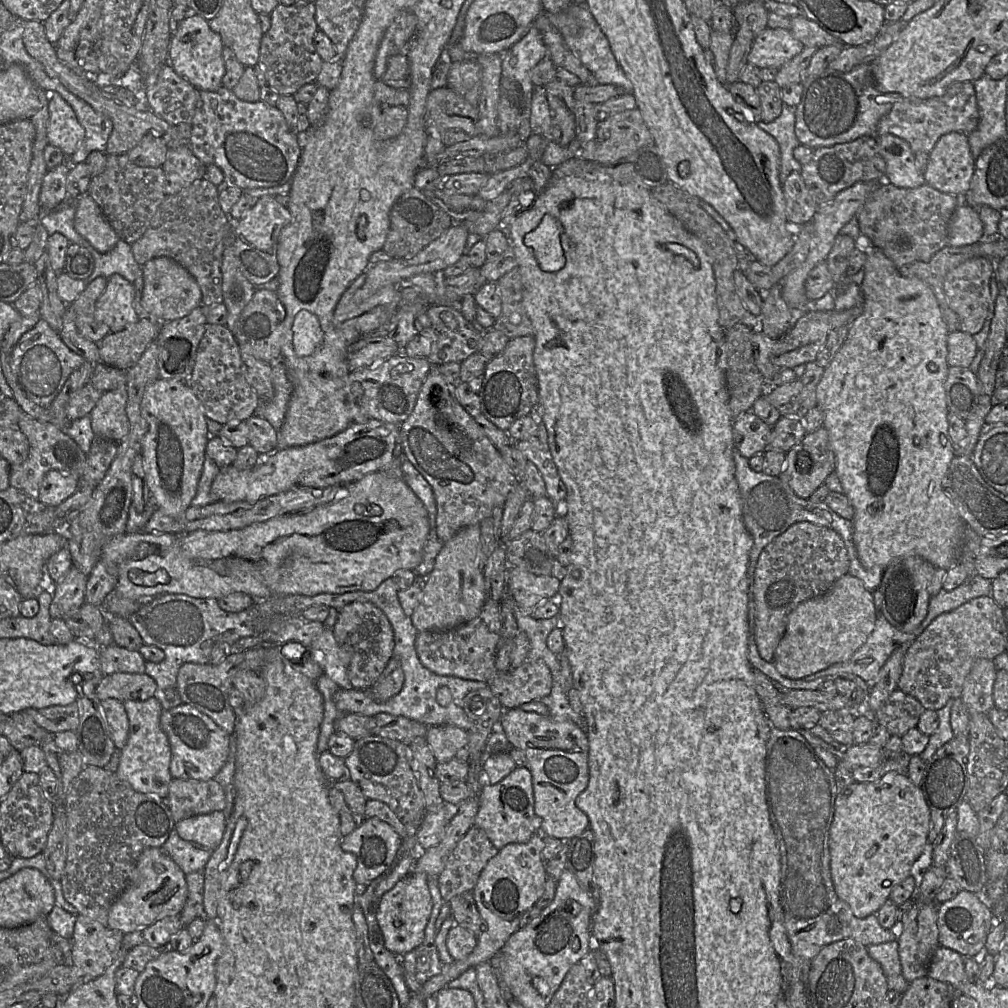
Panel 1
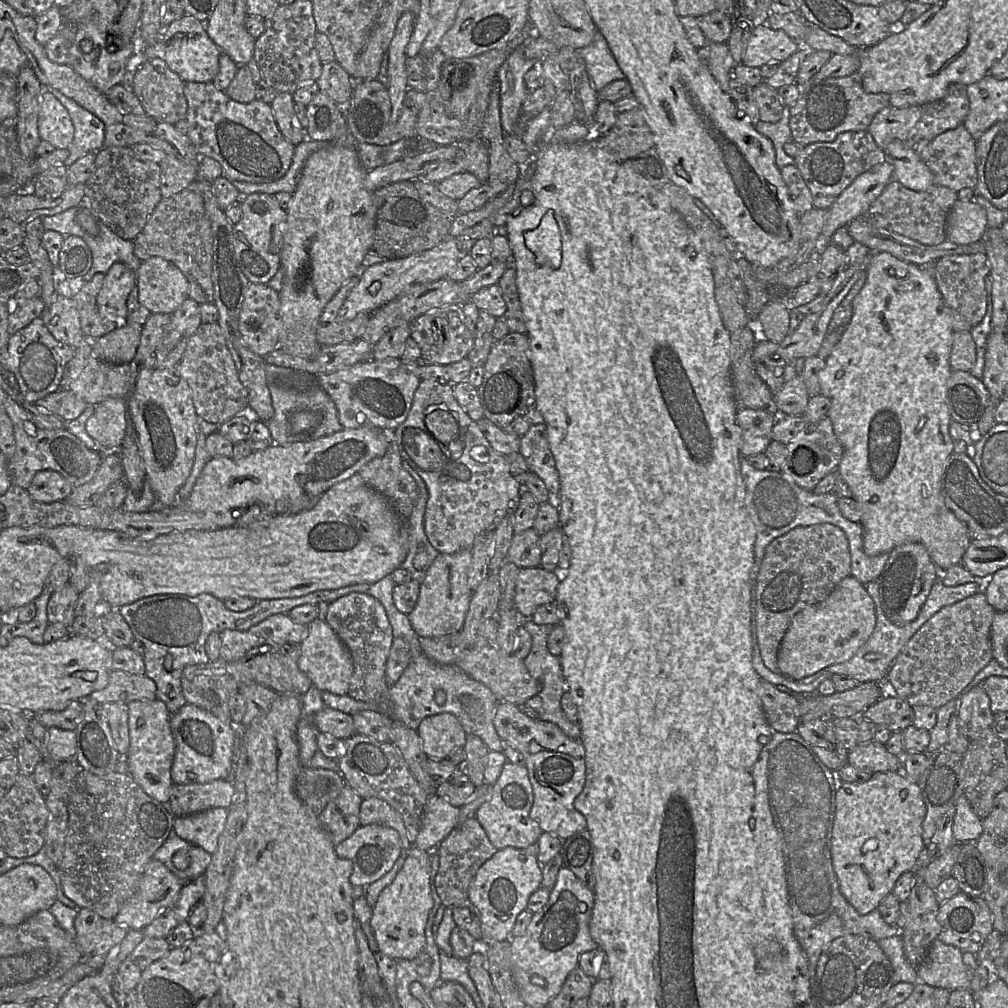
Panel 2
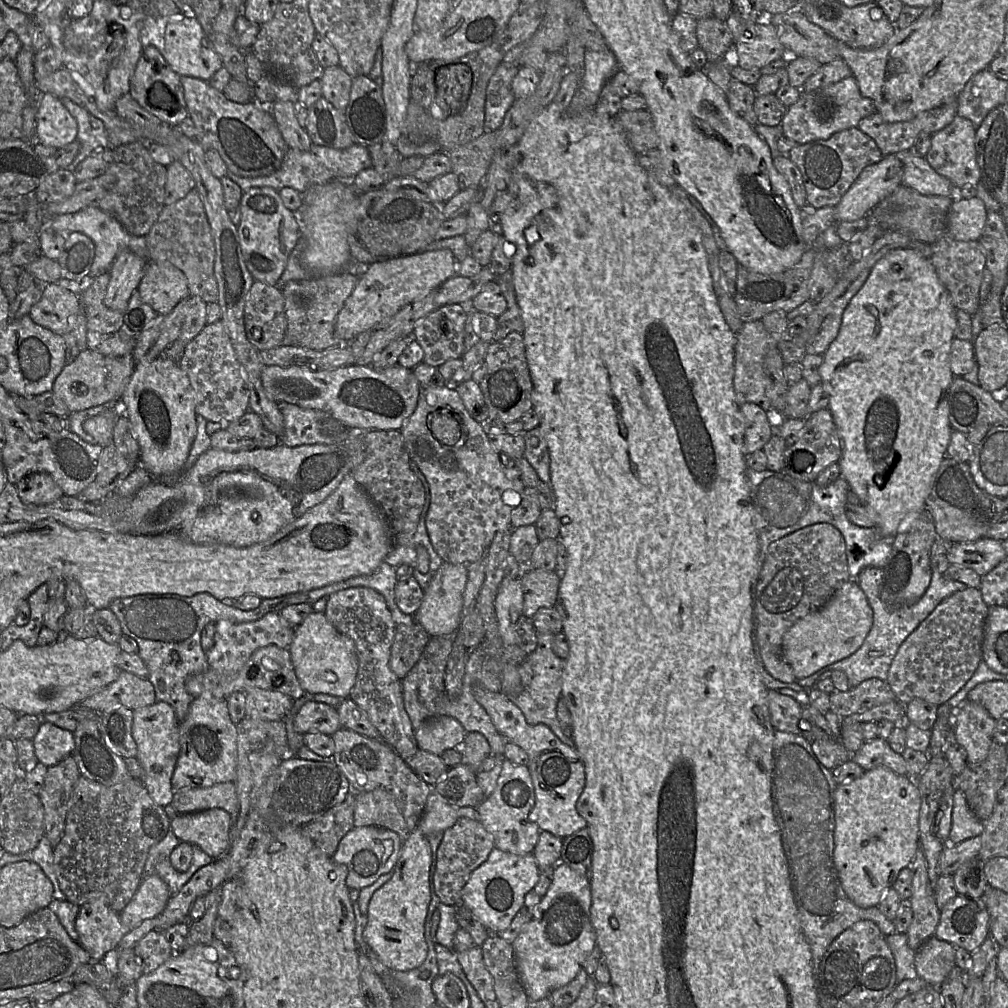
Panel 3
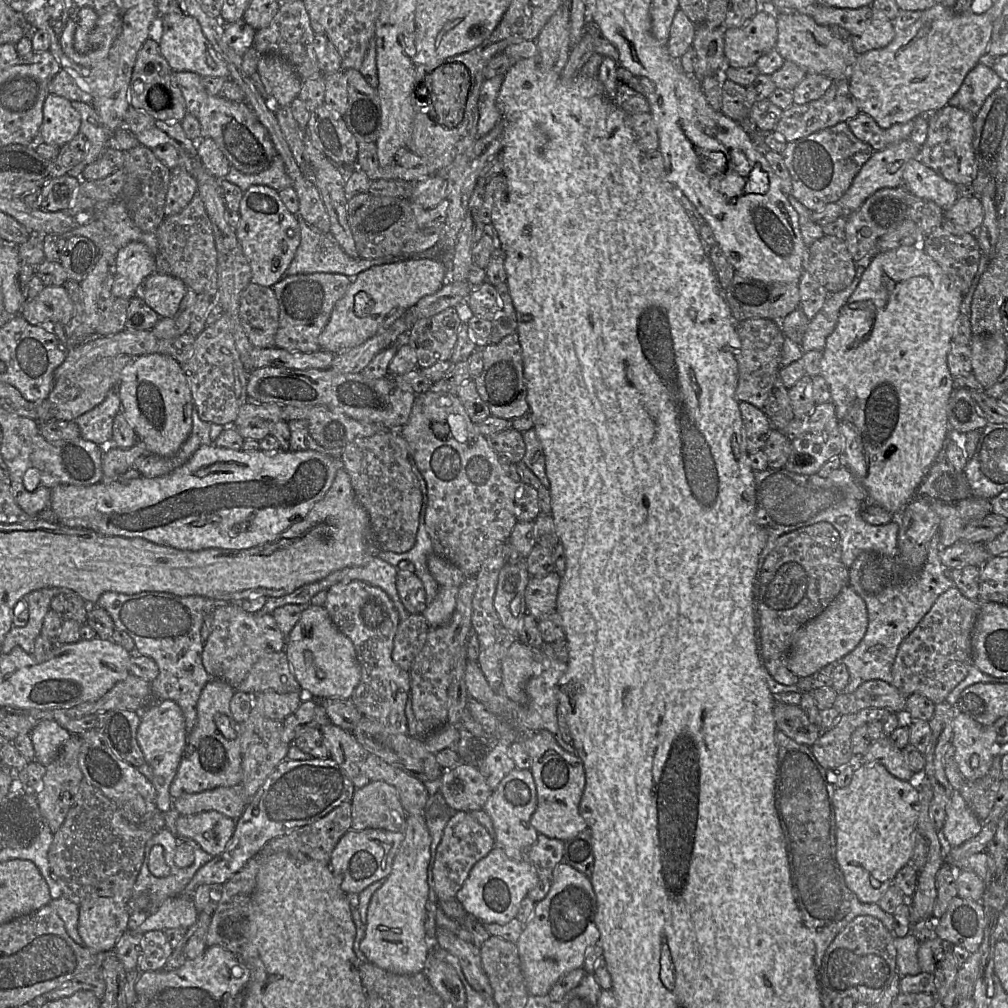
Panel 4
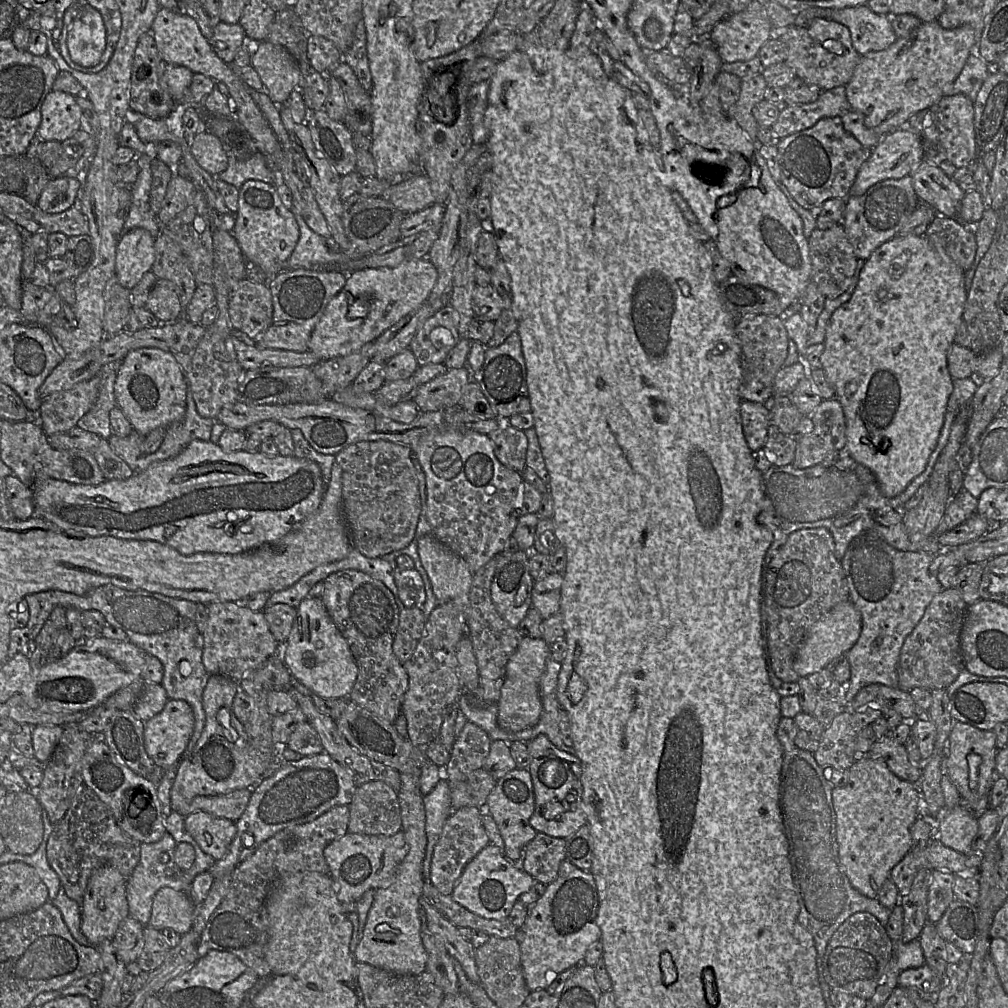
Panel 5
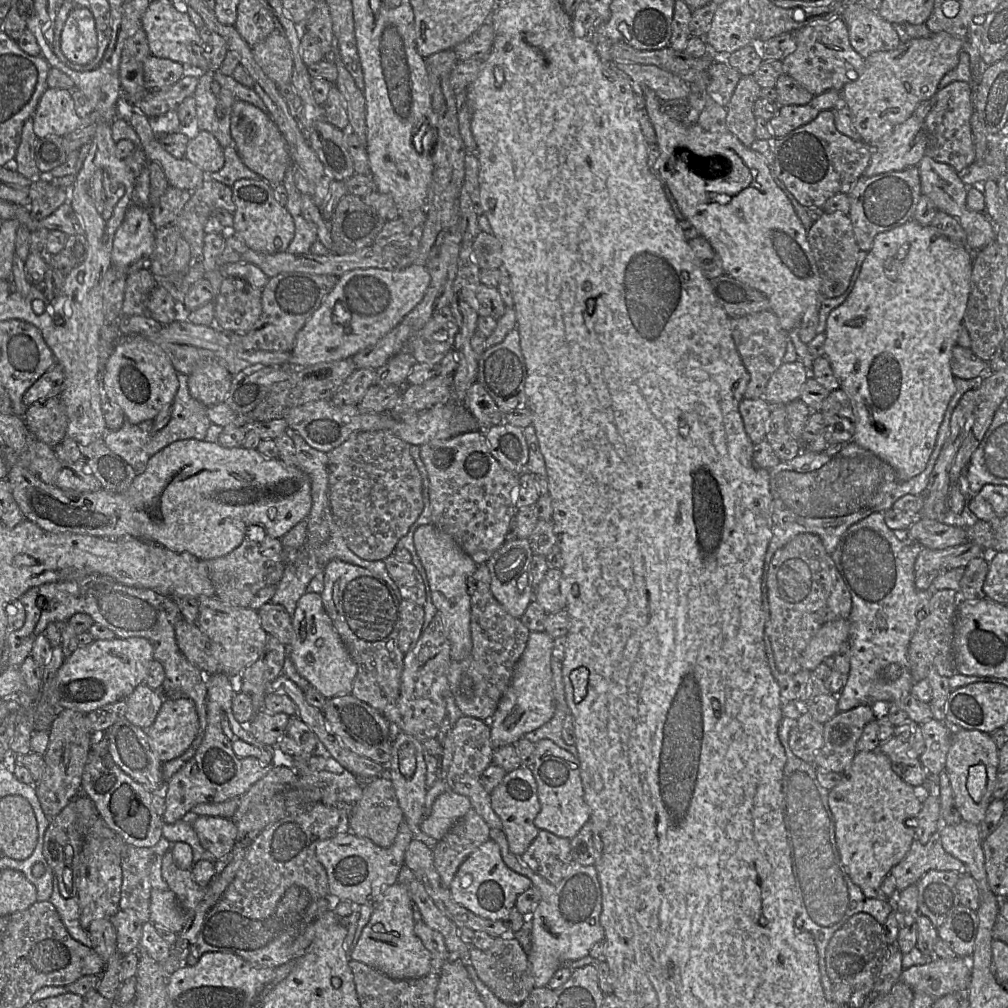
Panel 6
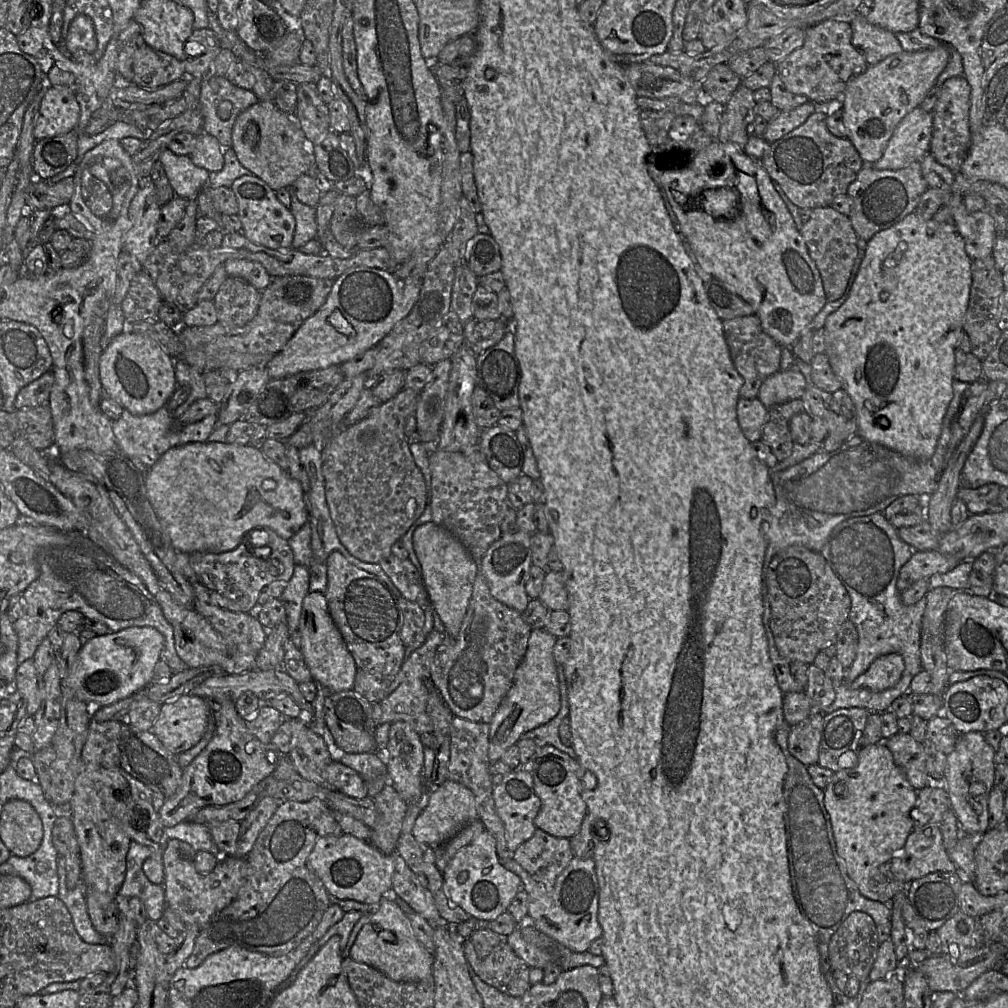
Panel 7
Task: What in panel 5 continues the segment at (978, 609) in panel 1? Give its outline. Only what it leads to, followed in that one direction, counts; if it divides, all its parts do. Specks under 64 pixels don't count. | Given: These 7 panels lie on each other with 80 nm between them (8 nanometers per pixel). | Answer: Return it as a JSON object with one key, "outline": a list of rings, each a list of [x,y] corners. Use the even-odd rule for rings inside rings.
{"outline":[[[956,588],[936,594],[912,633],[905,639],[897,665],[898,689],[947,689],[964,668],[960,634],[968,605]]]}

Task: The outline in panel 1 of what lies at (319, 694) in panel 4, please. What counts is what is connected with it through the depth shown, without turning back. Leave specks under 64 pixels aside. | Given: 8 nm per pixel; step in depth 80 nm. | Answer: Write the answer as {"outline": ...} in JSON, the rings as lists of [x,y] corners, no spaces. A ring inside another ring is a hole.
{"outline":[[[326,627],[311,642],[309,649],[324,674],[340,689],[353,689],[348,679],[348,654],[338,644],[332,629]]]}

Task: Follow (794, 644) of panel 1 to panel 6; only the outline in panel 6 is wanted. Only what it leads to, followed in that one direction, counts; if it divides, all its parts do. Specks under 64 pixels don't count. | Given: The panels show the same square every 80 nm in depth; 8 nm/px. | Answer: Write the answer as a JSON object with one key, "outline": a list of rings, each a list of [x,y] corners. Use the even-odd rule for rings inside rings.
{"outline":[[[837,619],[823,624],[811,638],[801,656],[801,669],[813,671],[825,658],[833,657],[841,645],[849,640],[848,619]]]}

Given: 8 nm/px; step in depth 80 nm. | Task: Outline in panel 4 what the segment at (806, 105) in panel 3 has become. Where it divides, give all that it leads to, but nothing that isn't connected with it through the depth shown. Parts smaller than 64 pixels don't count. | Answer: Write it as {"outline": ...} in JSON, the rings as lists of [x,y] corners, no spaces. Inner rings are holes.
{"outline":[[[842,79],[833,82],[821,98],[802,105],[792,104],[783,110],[774,130],[780,138],[788,143],[835,126],[839,122],[847,122],[860,113],[857,104],[850,94],[848,79]]]}

